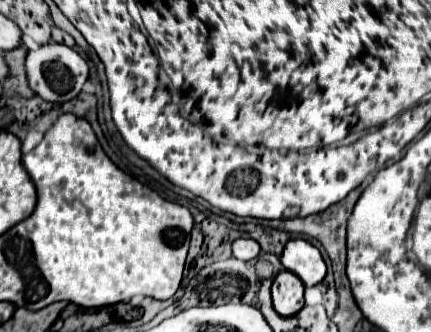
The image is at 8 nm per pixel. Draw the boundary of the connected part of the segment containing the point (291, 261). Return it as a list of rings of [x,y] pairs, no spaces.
[[[289,240],[283,248],[281,264],[285,270],[299,276],[305,286],[319,284],[327,272],[319,250],[305,240]]]

